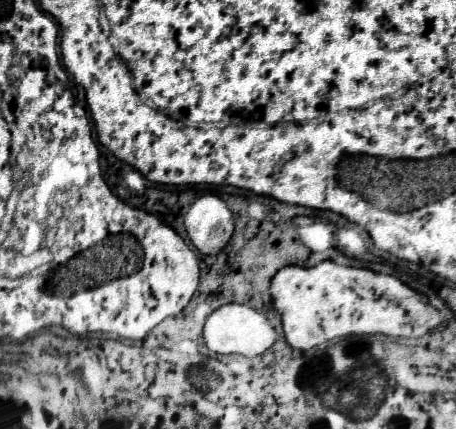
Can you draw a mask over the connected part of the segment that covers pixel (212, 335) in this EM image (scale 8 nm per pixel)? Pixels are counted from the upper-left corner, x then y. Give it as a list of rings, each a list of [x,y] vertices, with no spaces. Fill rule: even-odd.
[[[224,304],[222,308],[214,310],[208,316],[204,326],[204,342],[206,342],[206,348],[210,350],[210,356],[242,354],[242,356],[254,358],[270,350],[276,340],[278,340],[278,334],[270,326],[270,322],[246,304]]]

